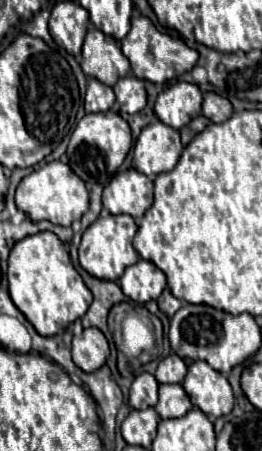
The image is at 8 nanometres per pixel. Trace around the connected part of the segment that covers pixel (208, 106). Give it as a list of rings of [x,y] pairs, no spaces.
[[[205,93],[203,115],[213,123],[223,123],[233,115],[233,107],[225,97],[219,97],[217,93]]]

